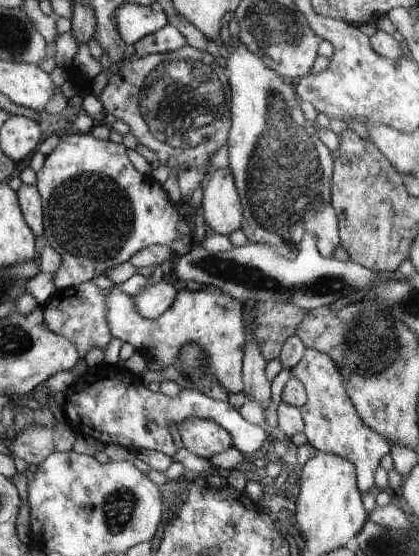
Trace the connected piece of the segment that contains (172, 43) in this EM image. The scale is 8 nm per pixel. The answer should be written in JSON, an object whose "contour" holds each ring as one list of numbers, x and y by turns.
{"contour":[[167,23,161,30,143,37,133,45,135,54,143,58,152,54,171,54,185,46,191,46,191,38,187,38,179,26]]}

